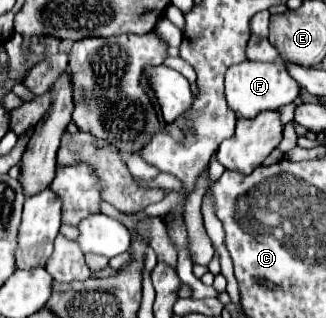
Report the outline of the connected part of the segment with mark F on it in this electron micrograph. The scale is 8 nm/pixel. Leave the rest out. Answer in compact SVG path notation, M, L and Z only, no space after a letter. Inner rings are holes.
M278 59L274 63L244 61L244 63L238 63L238 65L232 65L226 71L226 99L228 99L228 107L236 113L236 117L252 119L260 111L280 109L280 107L292 103L298 97L298 93L300 93L300 87L288 75L282 59Z

